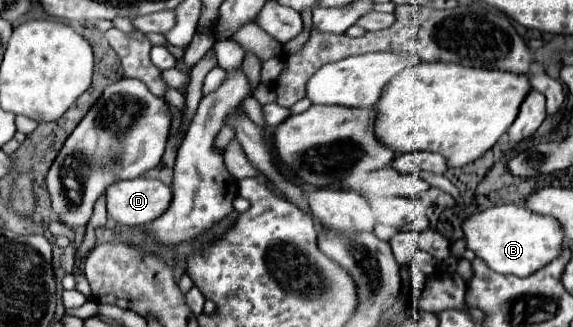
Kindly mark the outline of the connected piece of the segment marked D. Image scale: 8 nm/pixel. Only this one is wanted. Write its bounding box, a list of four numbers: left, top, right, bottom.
[106,177,172,227]

